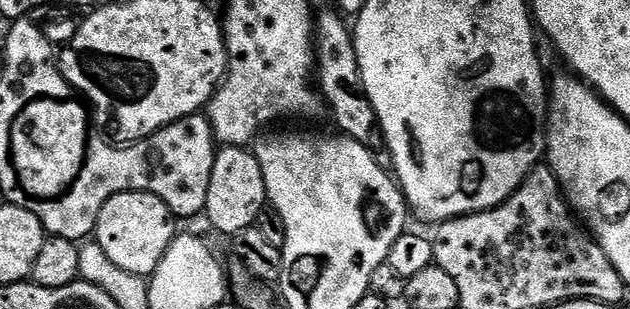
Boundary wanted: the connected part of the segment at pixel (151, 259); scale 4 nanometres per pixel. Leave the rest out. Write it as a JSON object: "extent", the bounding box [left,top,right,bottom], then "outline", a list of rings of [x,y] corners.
{"extent":[94,191,177,279],"outline":[[[126,191],[106,199],[102,211],[96,220],[94,234],[95,244],[106,251],[106,255],[122,271],[130,271],[130,275],[138,275],[145,279],[162,263],[162,255],[170,247],[172,238],[177,236],[174,218],[171,211],[158,199],[158,195],[150,195],[142,191]]]}

